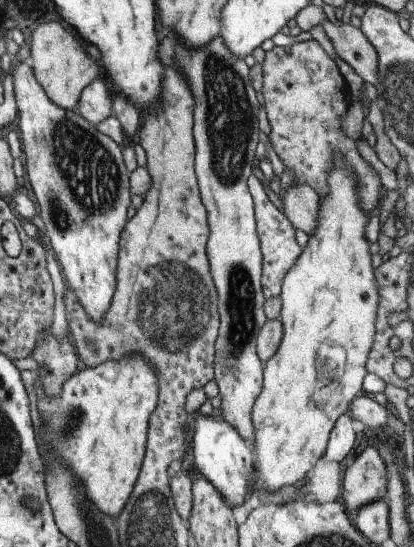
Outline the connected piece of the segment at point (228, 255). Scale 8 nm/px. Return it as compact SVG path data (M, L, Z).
M217 35L210 44L206 44L204 48L188 48L188 46L182 46L180 50L180 62L182 62L182 70L184 74L188 76L188 82L192 84L192 94L194 94L194 100L196 100L196 108L194 108L194 142L195 144L195 173L197 176L197 182L200 191L200 198L204 208L207 212L207 220L209 224L210 234L206 245L206 252L208 254L208 260L210 262L210 274L212 274L212 282L216 286L216 294L218 294L218 314L220 314L220 326L218 331L218 338L215 342L215 355L214 355L214 370L215 370L215 383L219 386L219 394L221 396L221 417L224 422L228 422L232 428L236 428L238 434L247 441L250 445L254 442L254 436L256 436L256 430L254 430L254 422L252 422L252 408L254 408L254 402L256 398L260 396L262 392L262 385L264 384L263 378L263 364L257 353L256 336L260 334L262 326L268 322L266 314L264 312L265 296L263 294L261 286L262 278L262 263L263 256L259 238L257 234L257 224L255 218L255 208L252 195L248 188L248 177L251 175L252 160L254 160L254 154L256 153L256 146L260 140L260 130L258 129L258 114L262 105L260 94L254 91L252 87L252 80L249 74L249 68L246 66L244 59L236 58L224 44L224 38Z

